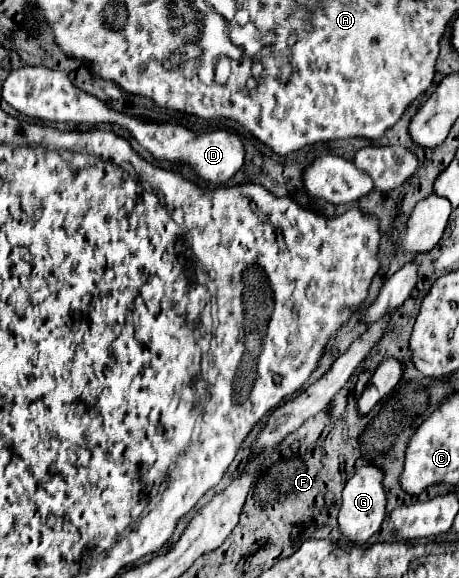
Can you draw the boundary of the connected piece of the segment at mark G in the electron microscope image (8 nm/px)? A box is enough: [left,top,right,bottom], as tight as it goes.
[339,466,385,542]

